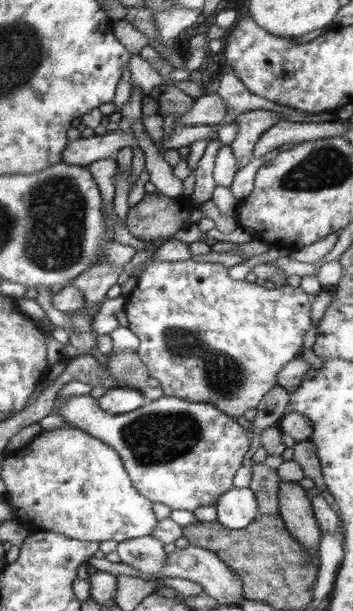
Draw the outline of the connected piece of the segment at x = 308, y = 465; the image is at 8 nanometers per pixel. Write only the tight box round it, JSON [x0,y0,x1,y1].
[291,440,336,507]

